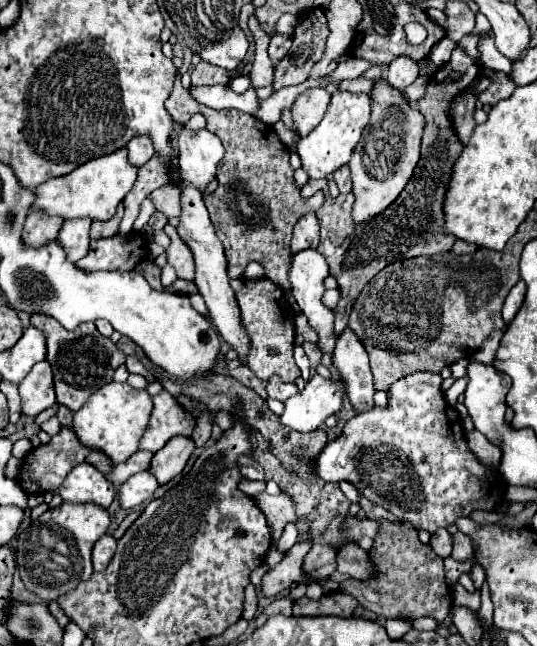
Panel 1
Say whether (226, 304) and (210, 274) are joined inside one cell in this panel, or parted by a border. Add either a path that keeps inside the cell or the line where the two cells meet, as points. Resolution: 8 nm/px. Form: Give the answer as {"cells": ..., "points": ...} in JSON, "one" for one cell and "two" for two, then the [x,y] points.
{"cells":"one","points":[[217,289]]}

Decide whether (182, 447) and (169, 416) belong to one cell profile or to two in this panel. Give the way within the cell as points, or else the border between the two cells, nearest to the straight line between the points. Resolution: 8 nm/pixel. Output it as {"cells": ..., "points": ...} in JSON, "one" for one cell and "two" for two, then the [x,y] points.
{"cells":"two","points":[[154,453],[164,448],[164,446],[167,446],[167,443],[171,441],[173,437],[179,435],[191,437]]}

